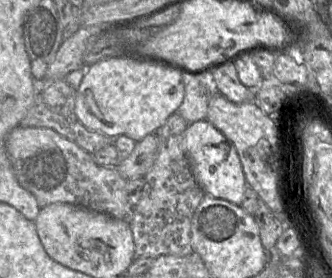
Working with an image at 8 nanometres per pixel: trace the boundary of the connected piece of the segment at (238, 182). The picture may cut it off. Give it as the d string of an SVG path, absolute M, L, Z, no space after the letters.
M207 120L188 124L184 149L193 175L205 194L241 205L246 189L243 169L233 144Z

